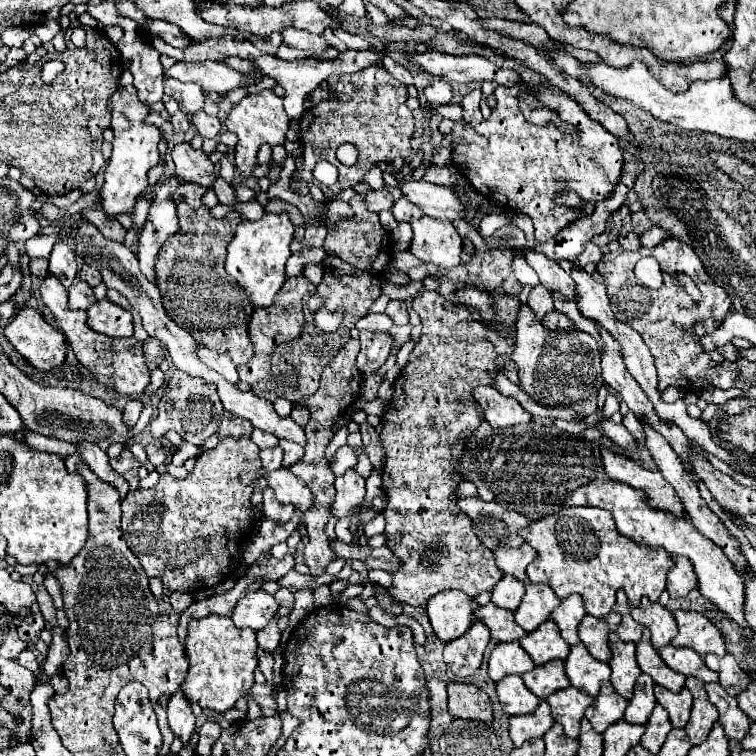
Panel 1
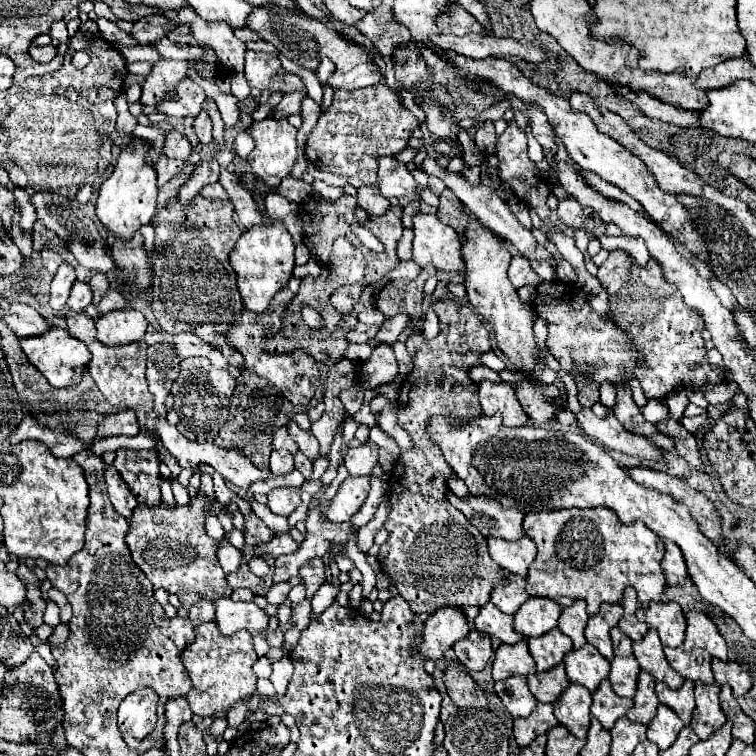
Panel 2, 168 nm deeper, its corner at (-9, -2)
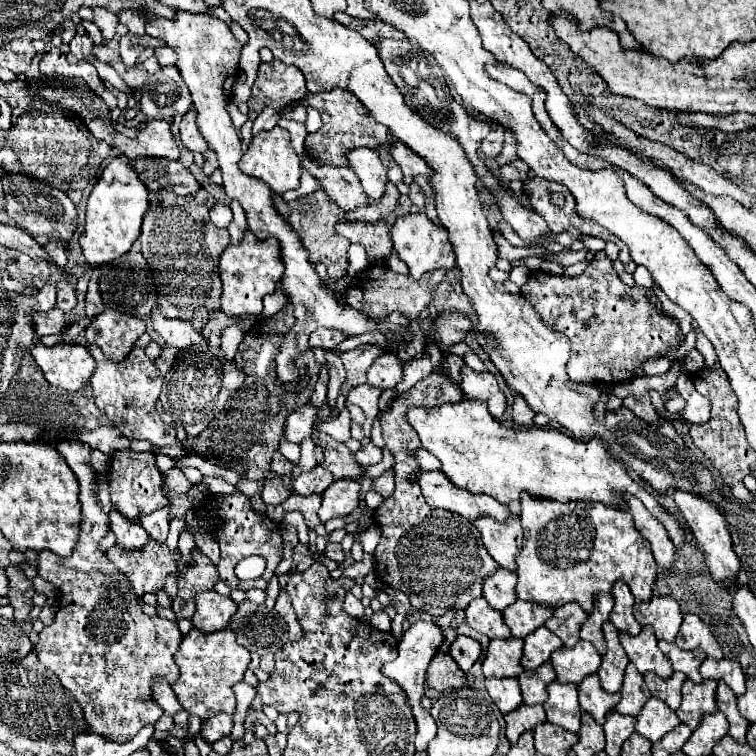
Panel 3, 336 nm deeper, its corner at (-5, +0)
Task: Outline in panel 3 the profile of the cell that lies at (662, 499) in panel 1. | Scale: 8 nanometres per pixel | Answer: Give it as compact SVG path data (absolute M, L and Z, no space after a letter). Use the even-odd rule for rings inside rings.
M683 490L675 492L675 504L677 504L681 516L685 518L689 530L693 532L697 546L703 550L705 562L709 566L711 576L717 582L729 582L729 584L733 584L735 578L737 578L737 572L739 572L739 560L737 560L735 552L733 552L733 540L731 540L731 534L727 530L723 514L711 502L707 502L705 498L701 498L697 494L683 492Z

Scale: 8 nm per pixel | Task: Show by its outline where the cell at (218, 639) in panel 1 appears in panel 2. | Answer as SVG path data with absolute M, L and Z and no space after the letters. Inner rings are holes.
M203 622L199 628L195 628L195 640L193 644L187 646L181 658L193 682L187 694L193 714L199 714L203 718L207 716L221 718L229 712L229 708L235 702L255 692L257 676L253 674L251 666L257 662L257 652L253 648L253 638L247 630L239 630L231 636L223 636L217 630L215 622Z

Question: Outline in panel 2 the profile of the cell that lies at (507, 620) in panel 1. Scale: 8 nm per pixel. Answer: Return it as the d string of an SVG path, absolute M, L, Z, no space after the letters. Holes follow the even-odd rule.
M487 602L485 606L479 608L479 614L475 618L475 628L499 638L503 644L517 644L523 636L513 630L513 616L503 614L497 606Z

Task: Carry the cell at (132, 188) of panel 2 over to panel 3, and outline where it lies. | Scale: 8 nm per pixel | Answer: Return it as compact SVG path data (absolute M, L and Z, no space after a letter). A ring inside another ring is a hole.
M117 156L107 164L107 168L103 170L101 178L95 182L89 194L85 232L79 238L83 254L91 266L113 262L115 258L125 254L131 248L131 244L139 238L143 216L149 210L147 194L147 186L139 180L133 166L125 162L125 156Z

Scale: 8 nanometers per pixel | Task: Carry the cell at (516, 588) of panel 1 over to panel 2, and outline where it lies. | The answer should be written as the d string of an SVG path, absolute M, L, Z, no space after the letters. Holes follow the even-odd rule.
M509 574L501 584L497 584L491 592L491 602L505 614L515 614L517 608L527 600L525 594L525 578Z

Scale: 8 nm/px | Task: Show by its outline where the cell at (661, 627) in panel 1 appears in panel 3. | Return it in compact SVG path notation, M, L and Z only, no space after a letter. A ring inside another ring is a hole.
M653 596L649 602L637 602L633 608L635 620L645 626L649 624L655 630L655 636L665 642L675 642L683 614L679 602L671 596Z

